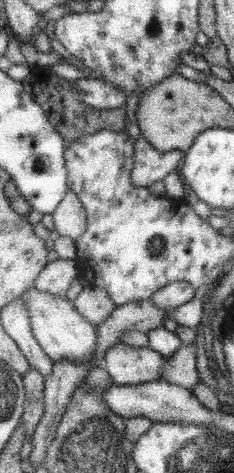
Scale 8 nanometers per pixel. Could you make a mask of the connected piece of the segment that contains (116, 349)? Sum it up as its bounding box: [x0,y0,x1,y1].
[102,343,167,385]

